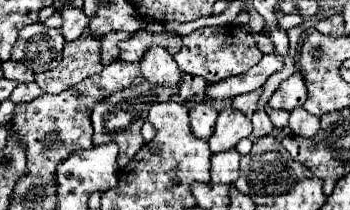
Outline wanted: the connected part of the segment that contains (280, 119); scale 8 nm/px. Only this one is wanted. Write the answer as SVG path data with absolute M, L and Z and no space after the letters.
M266 104L266 112L268 112L268 116L270 116L270 120L272 120L272 124L274 124L276 128L286 128L286 126L288 126L288 116L290 116L290 112L286 112L286 110L276 110L276 108L272 108L272 106L268 106L268 104Z

